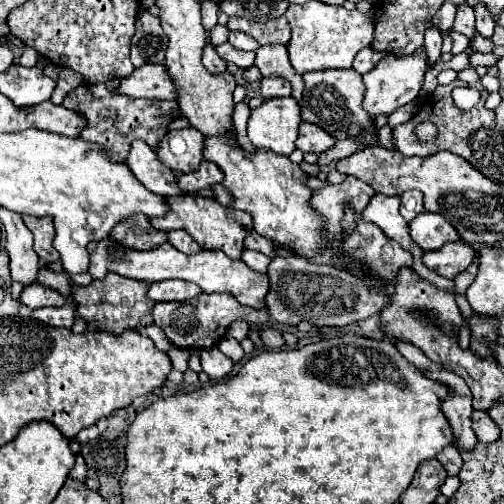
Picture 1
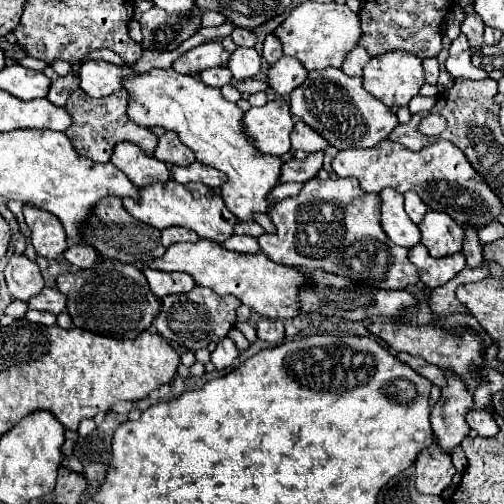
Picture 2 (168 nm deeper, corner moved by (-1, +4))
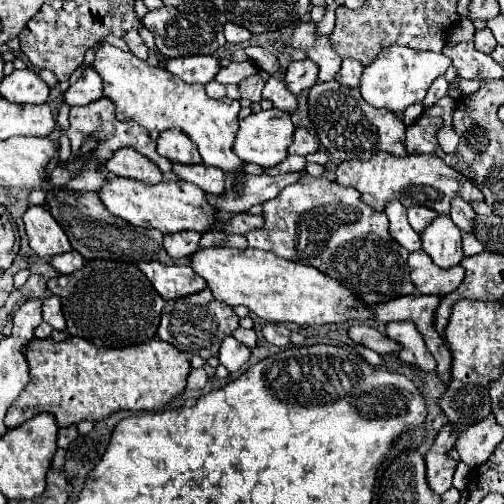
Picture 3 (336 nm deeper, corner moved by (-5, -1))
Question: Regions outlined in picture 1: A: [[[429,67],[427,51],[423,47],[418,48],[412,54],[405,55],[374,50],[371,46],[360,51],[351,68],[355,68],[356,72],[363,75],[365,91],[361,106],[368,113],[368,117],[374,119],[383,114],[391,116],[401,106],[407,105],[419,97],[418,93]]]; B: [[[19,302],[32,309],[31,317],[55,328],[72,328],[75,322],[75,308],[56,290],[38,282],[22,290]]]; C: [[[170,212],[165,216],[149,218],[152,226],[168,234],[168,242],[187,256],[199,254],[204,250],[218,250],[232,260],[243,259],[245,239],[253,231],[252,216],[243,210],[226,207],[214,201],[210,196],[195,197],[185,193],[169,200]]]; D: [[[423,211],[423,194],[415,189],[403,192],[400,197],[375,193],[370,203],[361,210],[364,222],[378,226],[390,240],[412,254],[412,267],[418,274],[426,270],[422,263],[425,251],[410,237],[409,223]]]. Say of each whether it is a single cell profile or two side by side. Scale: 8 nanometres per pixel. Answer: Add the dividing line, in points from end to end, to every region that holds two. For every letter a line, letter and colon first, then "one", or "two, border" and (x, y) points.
A: two, border (388, 54), (382, 57), (371, 70), (362, 74)
B: two, border (66, 303), (60, 306), (44, 306), (32, 309)
C: two, border (167, 233), (171, 229), (183, 229), (202, 248)
D: two, border (400, 197), (398, 211), (409, 222)

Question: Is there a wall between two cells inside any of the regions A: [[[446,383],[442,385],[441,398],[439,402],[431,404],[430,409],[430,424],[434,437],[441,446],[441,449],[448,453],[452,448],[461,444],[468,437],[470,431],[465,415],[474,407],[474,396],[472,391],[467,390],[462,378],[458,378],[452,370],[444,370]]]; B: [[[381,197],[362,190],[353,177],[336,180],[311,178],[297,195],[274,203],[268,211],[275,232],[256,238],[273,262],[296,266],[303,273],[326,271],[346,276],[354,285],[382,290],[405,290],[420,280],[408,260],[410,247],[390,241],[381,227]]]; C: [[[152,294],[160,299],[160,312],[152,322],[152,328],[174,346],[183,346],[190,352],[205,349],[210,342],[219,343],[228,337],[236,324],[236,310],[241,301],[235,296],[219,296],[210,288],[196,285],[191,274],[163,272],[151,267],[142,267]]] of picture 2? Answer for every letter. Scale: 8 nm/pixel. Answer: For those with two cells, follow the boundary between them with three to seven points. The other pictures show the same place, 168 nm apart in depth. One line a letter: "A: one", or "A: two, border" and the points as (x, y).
A: one
B: one
C: two, border (195, 284), (189, 291), (167, 294), (160, 299)

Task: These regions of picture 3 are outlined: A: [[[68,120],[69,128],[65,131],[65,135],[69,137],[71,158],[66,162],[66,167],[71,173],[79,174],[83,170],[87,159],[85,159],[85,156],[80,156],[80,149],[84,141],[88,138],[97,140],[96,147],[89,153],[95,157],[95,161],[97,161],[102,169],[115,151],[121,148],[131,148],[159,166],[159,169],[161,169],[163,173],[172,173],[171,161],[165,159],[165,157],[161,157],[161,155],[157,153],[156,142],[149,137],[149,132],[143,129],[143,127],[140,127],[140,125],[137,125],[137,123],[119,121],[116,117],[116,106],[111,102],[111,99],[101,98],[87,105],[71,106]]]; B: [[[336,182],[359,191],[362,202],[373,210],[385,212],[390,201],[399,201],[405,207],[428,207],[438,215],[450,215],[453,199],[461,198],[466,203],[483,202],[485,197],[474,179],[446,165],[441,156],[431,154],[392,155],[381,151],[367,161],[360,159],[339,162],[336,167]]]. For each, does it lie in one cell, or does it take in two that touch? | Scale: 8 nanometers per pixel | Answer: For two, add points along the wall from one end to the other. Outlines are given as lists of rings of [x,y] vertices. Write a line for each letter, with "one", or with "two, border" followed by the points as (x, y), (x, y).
A: one
B: one

